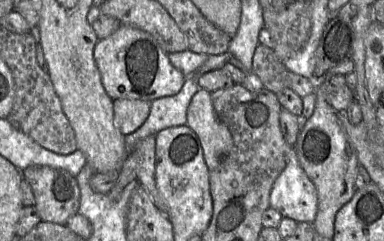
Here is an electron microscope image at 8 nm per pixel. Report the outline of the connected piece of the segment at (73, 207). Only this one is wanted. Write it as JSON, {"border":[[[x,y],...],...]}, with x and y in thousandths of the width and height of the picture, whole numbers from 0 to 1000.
{"border":[[[76,689],[57,710],[57,734],[83,776],[91,859],[109,917],[169,934],[182,900],[203,888],[208,788],[198,739],[180,714],[128,689]]]}

